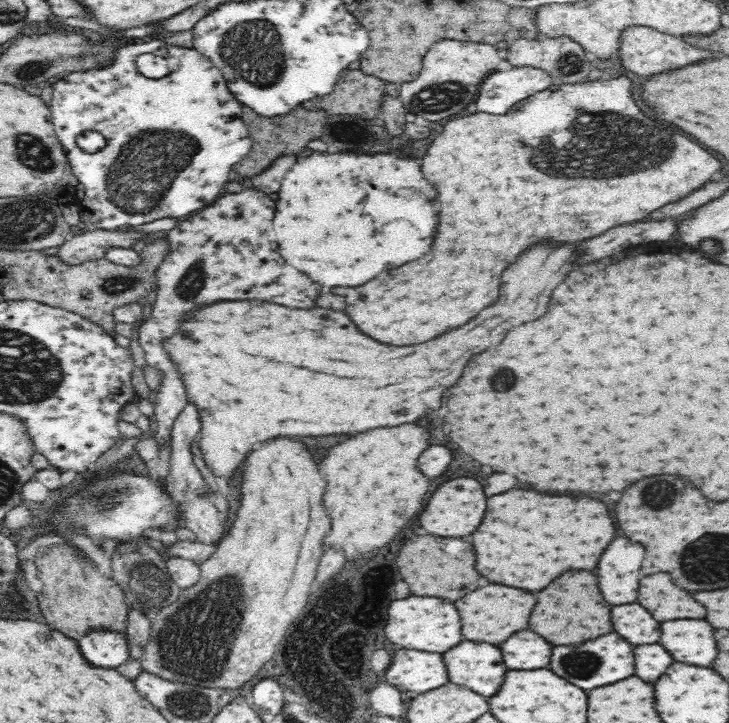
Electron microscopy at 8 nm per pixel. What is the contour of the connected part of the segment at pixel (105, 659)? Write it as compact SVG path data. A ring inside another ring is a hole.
M92 630L78 642L84 660L95 668L118 668L129 658L128 647L124 634L107 630Z

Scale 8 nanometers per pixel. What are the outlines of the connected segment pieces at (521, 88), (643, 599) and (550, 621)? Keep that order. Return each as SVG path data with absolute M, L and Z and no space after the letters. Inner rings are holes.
M505 67L484 80L476 106L480 113L508 114L526 98L556 83L554 78L539 68Z
M664 572L640 580L638 602L658 622L672 618L704 618L704 606L700 606L686 590L678 588Z
M570 570L568 574L562 574L544 590L536 592L536 598L536 606L530 614L530 630L554 646L568 646L612 632L610 604L604 602L596 576L588 570Z

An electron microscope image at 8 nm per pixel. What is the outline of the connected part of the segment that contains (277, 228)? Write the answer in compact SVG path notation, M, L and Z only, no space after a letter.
M314 154L296 162L276 198L274 236L277 250L286 264L304 272L322 288L360 286L378 272L420 258L428 252L434 238L436 210L432 192L424 184L418 164L410 158L384 154L382 158L366 158L364 154Z

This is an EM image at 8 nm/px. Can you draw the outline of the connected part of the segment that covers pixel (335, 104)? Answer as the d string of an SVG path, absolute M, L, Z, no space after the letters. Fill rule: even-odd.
M345 69L330 94L314 98L312 102L306 102L303 106L310 110L322 108L328 114L344 114L344 116L354 114L354 116L372 120L375 117L381 117L384 96L387 94L383 80L374 76L366 76L361 70Z

